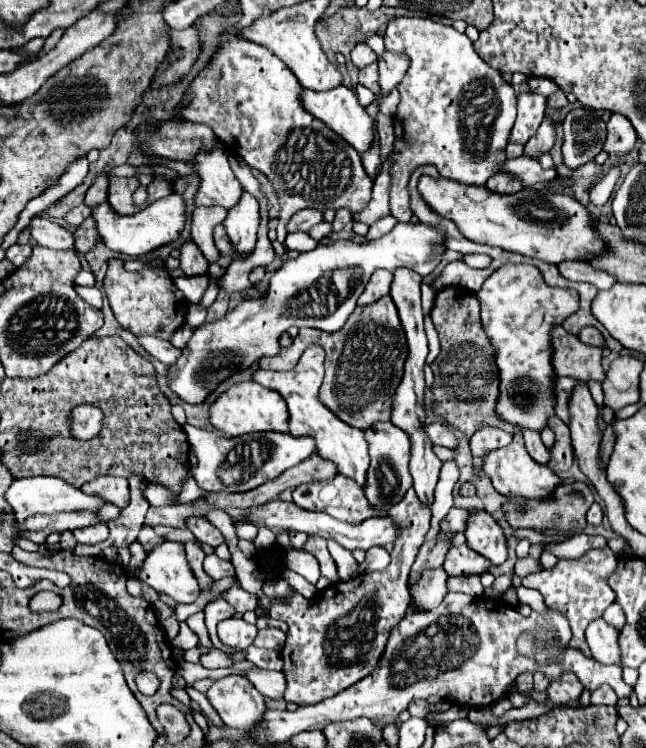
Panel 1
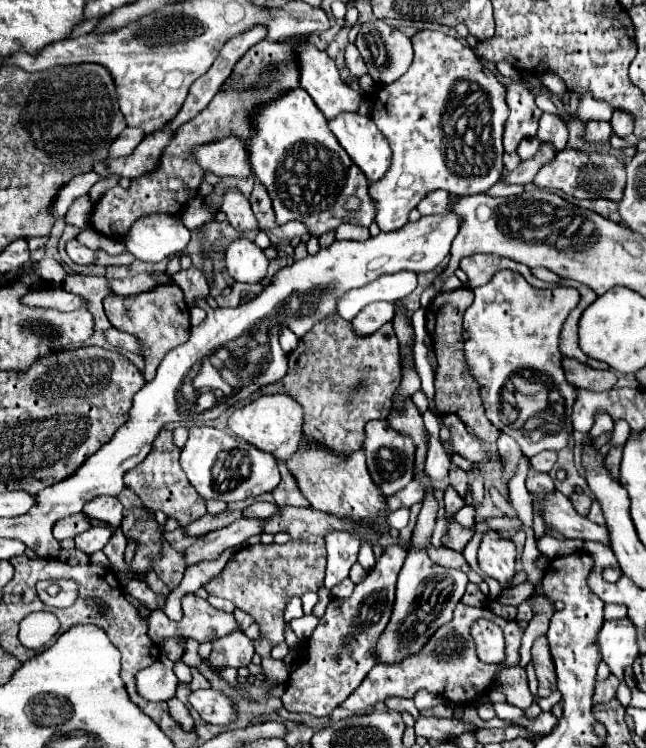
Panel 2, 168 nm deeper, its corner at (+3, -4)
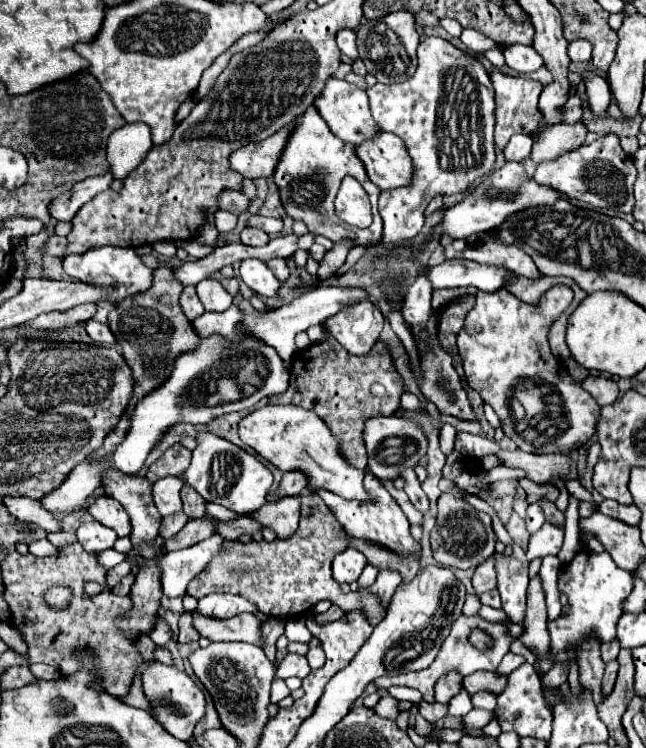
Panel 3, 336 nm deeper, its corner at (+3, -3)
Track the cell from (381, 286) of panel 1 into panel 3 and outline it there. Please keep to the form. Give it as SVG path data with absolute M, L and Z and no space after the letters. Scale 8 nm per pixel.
M360 301L330 317L326 327L348 353L364 355L376 343L384 327L384 317L372 301Z

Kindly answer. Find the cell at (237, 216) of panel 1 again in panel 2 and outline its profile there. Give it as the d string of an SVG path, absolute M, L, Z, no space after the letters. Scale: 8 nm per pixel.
M238 238L226 250L226 268L230 276L238 282L258 284L266 278L270 260L264 256L262 250L256 250L254 242Z

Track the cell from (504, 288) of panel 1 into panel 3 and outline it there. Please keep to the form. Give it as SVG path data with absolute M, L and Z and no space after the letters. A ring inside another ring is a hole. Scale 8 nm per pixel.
M556 285L548 289L538 305L530 305L520 301L516 295L508 293L506 289L498 289L494 293L478 291L476 305L466 315L464 327L458 333L458 355L462 359L464 375L468 385L480 393L480 397L496 411L496 415L502 421L504 433L522 449L528 453L544 455L544 453L564 453L568 455L574 447L584 445L594 435L596 417L600 411L600 405L594 401L590 393L586 393L578 381L574 381L560 359L556 359L548 345L548 333L552 323L562 315L562 311L572 303L574 293L566 285ZM522 379L534 379L536 383L550 383L558 389L558 393L564 399L566 409L566 433L552 435L548 441L544 441L542 447L536 447L528 441L524 441L518 433L514 433L514 417L508 407L510 389L522 381Z

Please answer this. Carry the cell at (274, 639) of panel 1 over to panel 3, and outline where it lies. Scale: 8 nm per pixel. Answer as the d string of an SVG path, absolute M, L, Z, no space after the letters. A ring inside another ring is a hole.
M314 493L302 499L302 509L300 509L300 527L298 531L286 539L286 541L272 541L272 543L248 543L242 545L238 541L226 541L224 549L220 551L220 557L212 561L210 569L204 573L196 575L190 585L188 585L188 595L194 595L196 599L224 591L224 593L234 593L240 595L248 601L252 601L258 611L270 617L280 617L294 619L296 615L310 611L318 601L328 599L330 603L338 605L342 611L348 609L364 609L368 613L368 619L372 625L384 617L384 609L380 609L380 601L376 597L366 595L366 593L342 593L338 581L332 577L330 563L340 549L346 549L346 533L342 525L332 517L332 511L316 497ZM270 553L280 553L280 555L270 555Z

